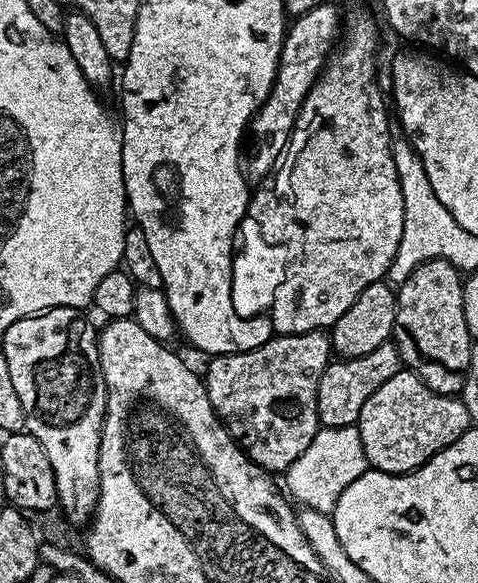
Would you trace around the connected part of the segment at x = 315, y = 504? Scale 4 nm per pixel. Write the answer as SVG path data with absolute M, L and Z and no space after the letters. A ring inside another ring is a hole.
M357 425L340 428L322 426L316 432L312 444L308 444L308 448L304 448L304 452L300 452L300 456L296 456L296 460L284 471L285 489L299 507L333 515L336 500L340 500L340 492L344 492L352 480L360 480L367 469L364 444L360 444Z

